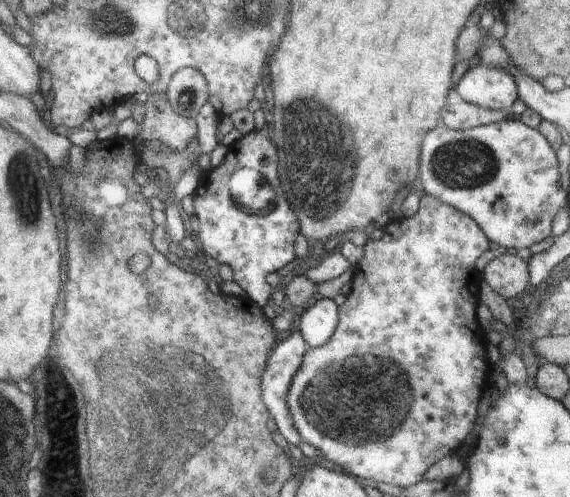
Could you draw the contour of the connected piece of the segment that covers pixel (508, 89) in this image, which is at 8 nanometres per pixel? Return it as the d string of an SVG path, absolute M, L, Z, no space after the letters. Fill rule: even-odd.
M482 63L464 73L454 92L470 104L507 111L511 110L518 94L513 75Z

